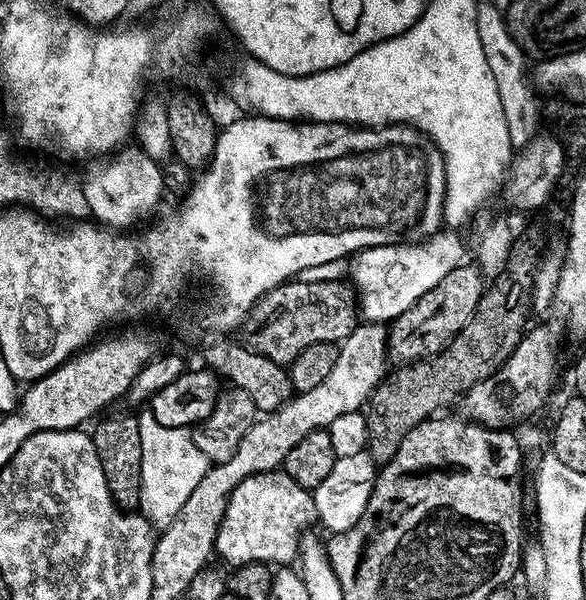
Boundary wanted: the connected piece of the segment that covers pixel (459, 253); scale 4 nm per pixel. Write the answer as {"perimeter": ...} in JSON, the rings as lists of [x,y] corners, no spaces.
{"perimeter":[[[440,230],[438,234],[422,241],[400,241],[384,247],[367,247],[350,260],[352,263],[349,279],[357,292],[357,306],[364,320],[386,324],[388,321],[398,318],[419,297],[434,289],[439,281],[448,277],[449,273],[452,273],[464,262],[462,241],[453,232],[447,230]]]}

